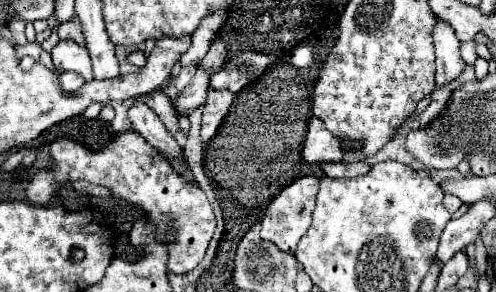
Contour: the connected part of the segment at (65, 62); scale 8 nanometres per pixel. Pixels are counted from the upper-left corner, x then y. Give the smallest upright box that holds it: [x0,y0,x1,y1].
[53,40,93,82]

